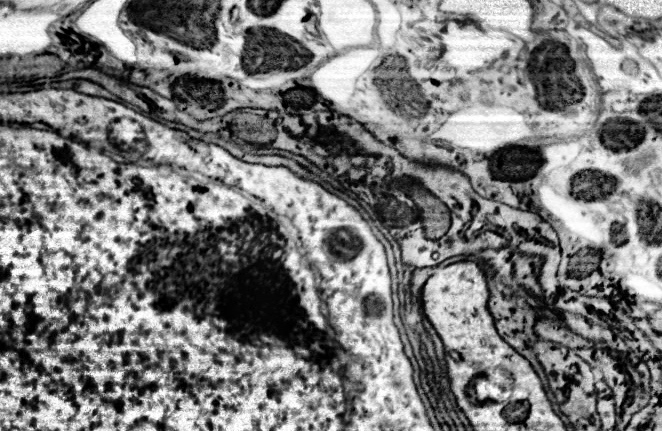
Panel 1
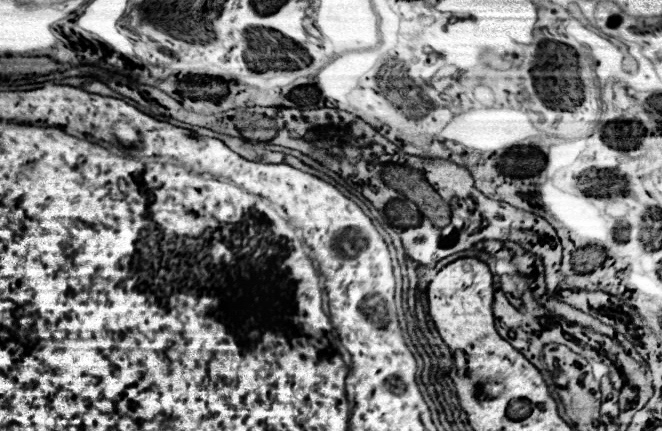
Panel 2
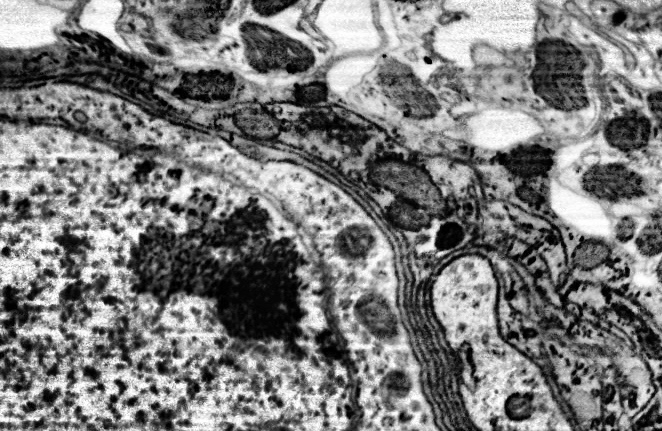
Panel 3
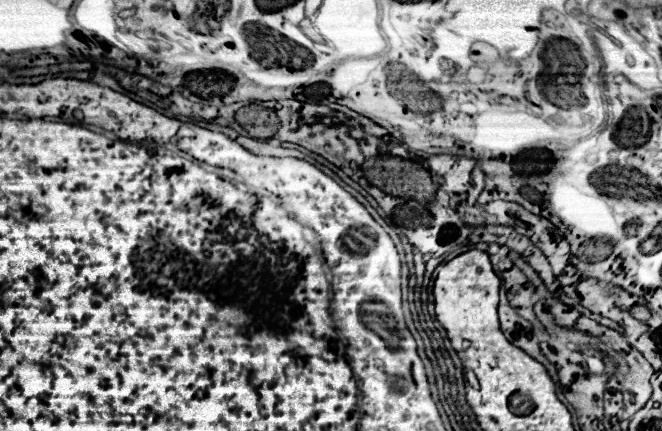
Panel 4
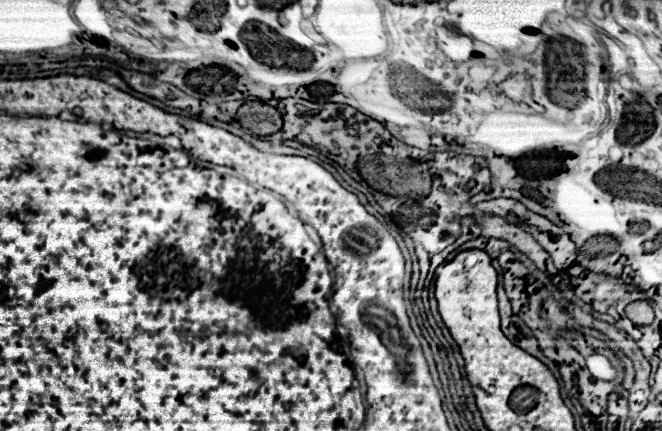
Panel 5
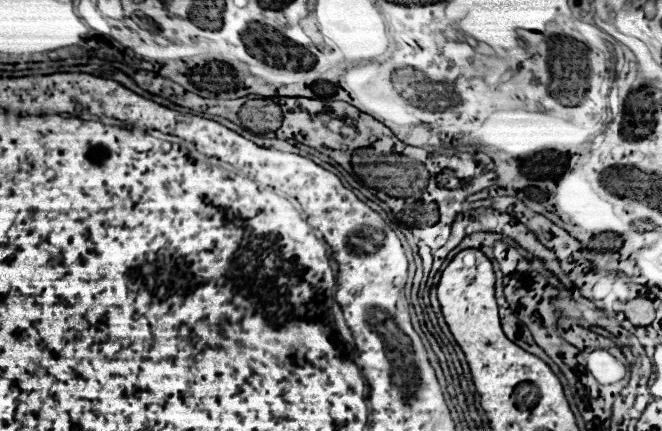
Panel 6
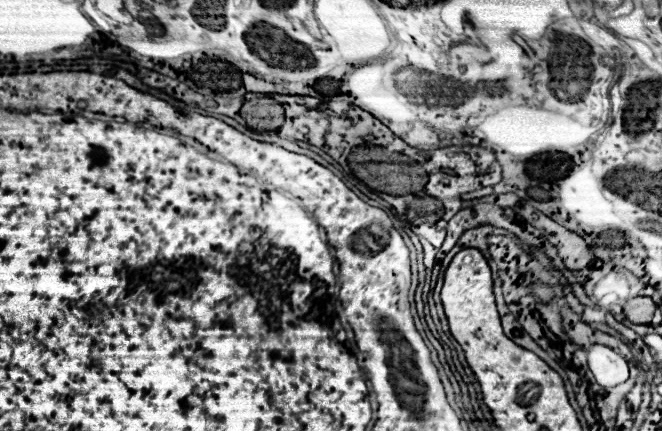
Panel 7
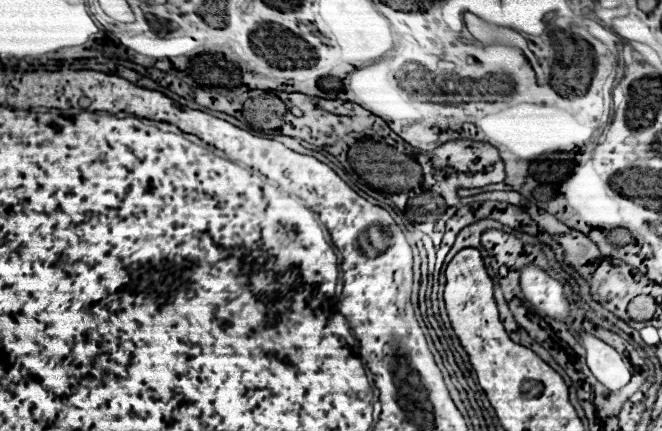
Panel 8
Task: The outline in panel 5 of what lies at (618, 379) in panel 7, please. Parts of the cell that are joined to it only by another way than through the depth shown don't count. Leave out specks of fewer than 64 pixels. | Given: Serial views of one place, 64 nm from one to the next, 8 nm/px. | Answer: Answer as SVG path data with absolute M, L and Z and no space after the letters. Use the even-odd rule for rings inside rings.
M600 354L588 356L586 364L588 364L588 370L592 372L594 378L600 378L600 380L614 380L616 378L616 368L610 364L608 358L604 358Z

